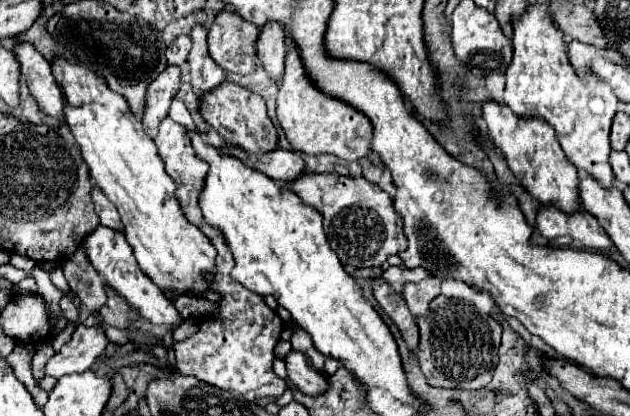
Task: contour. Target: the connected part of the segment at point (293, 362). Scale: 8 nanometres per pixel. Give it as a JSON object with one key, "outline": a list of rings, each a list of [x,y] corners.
{"outline":[[[290,350],[290,354],[284,358],[284,362],[286,362],[288,380],[300,392],[304,392],[308,396],[318,396],[328,386],[326,378],[320,372],[316,372],[312,362],[308,362],[306,354],[300,354],[298,350]]]}

